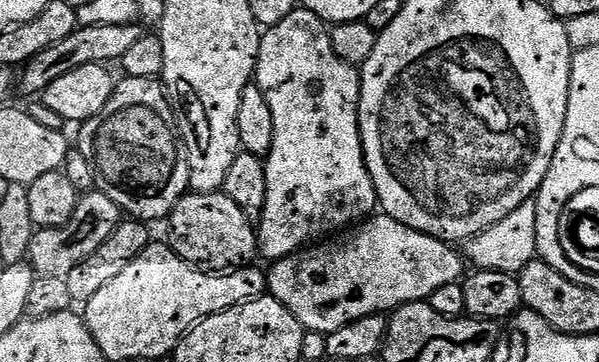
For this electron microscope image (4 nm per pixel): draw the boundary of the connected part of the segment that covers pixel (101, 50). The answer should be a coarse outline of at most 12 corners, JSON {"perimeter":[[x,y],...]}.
{"perimeter":[[138,22],[76,27],[37,53],[17,91],[39,97],[81,65],[118,64]]}

